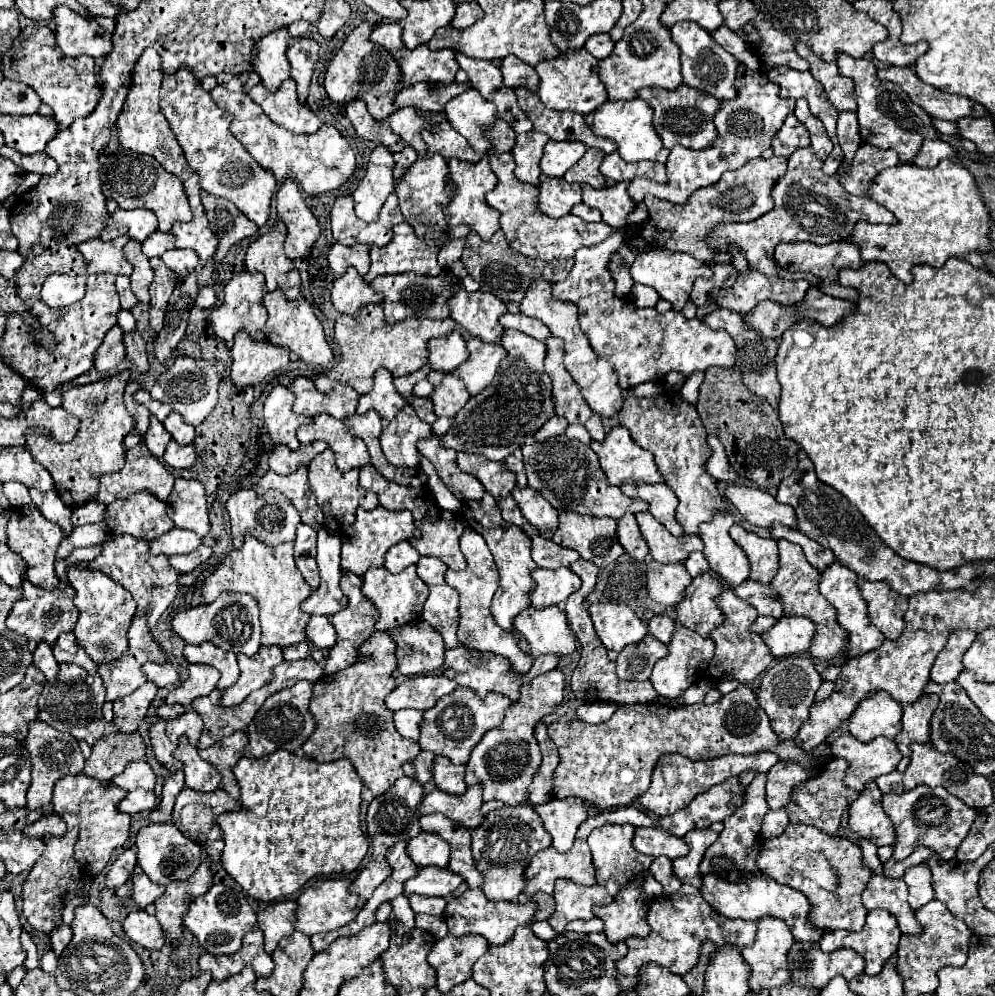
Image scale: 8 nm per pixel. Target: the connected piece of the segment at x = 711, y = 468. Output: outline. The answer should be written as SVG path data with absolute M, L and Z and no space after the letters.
M708 435L708 447L712 449L712 455L706 459L706 471L708 475L712 475L718 481L728 481L734 483L738 479L738 475L732 471L724 447L720 443L720 439L716 435Z

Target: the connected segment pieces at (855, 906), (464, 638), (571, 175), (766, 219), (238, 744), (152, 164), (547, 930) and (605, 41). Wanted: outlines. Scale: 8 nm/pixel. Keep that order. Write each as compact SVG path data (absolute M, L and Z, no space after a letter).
M790 823L782 835L764 841L756 865L768 879L788 885L810 899L810 921L816 929L864 929L868 911L862 907L860 895L872 877L872 869L862 865L860 847L848 839L829 836L814 826Z
M466 527L460 537L460 549L468 561L468 567L464 571L452 571L452 569L446 571L446 583L450 587L454 587L460 595L460 623L458 623L460 643L464 643L466 647L472 647L476 651L490 651L490 653L504 655L512 663L516 673L528 673L532 667L530 655L522 653L522 649L518 647L518 639L510 631L504 631L502 627L498 627L498 623L494 621L494 617L490 613L490 601L498 587L500 577L498 577L492 553L486 547L486 541L472 527Z
M588 149L582 159L578 163L574 163L570 167L570 171L564 173L564 179L568 183L588 183L594 189L602 189L604 187L604 177L600 173L600 161L604 159L606 153L602 153L602 149Z
M798 149L788 159L786 175L778 179L778 183L772 189L774 209L764 213L762 217L750 221L750 223L722 223L714 229L714 233L708 237L710 245L718 249L718 255L712 263L730 263L730 257L726 255L726 245L736 243L740 251L746 255L748 263L758 267L762 273L782 275L782 277L804 277L810 285L818 285L818 279L812 275L802 273L786 273L776 267L776 261L772 259L774 247L780 241L810 241L810 243L834 243L834 241L846 241L850 237L850 227L854 227L856 221L870 221L870 223L894 223L894 215L872 201L870 197L856 197L838 183L836 177L830 177L822 173L822 161L814 157L812 149Z
M238 731L226 739L220 739L216 741L212 747L208 749L198 749L198 755L212 763L222 775L230 775L232 767L244 757L244 749L246 749L246 741L248 741L248 735L246 731Z
M118 151L116 157L110 157L110 165L104 169L104 181L108 181L112 185L110 197L118 203L120 209L136 209L136 207L144 207L154 211L154 215L158 217L158 231L168 233L172 229L174 221L186 221L192 219L190 213L190 205L182 187L182 181L168 173L162 165L158 165L158 161L150 155L140 155L134 151Z
M544 921L544 923L534 923L534 925L532 925L532 931L534 931L540 939L544 939L544 941L556 937L556 931L554 931L546 921Z
M592 35L592 37L586 41L584 49L586 49L588 53L592 53L596 59L604 59L604 57L608 57L608 55L612 53L614 41L612 41L608 35Z

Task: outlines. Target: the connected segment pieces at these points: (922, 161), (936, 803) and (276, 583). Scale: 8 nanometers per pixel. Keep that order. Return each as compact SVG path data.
M924 139L920 151L912 159L912 165L930 167L930 165L936 165L940 159L948 159L948 157L956 161L956 151L948 143L940 139Z
M918 785L914 791L904 791L902 795L884 795L882 807L884 813L892 819L896 831L896 843L892 853L894 861L906 859L922 845L932 849L944 861L952 859L958 845L968 835L968 829L976 815L974 809L966 807L958 797L950 795L944 787L926 787L926 785Z
M246 535L242 549L234 549L220 567L204 581L202 599L212 603L222 591L250 593L260 607L262 621L262 645L294 645L306 639L304 627L310 619L308 613L300 611L300 603L310 595L310 587L294 563L294 543L282 543L268 547L252 535Z

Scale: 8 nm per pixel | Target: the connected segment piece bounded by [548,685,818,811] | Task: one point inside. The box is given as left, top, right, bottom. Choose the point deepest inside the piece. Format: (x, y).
(608, 765)

